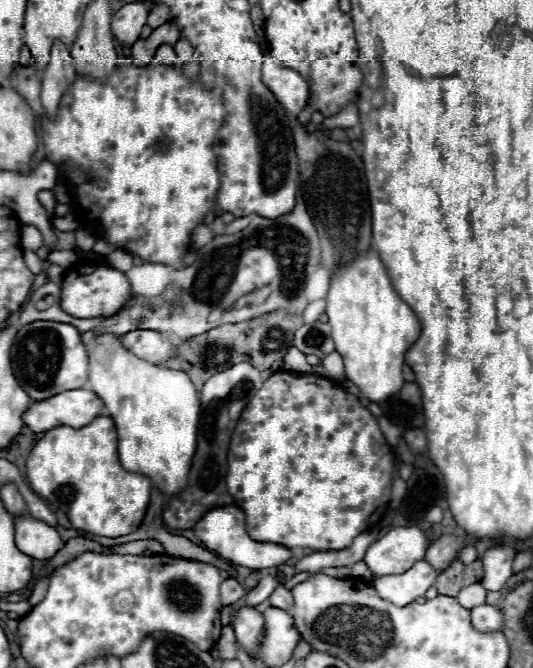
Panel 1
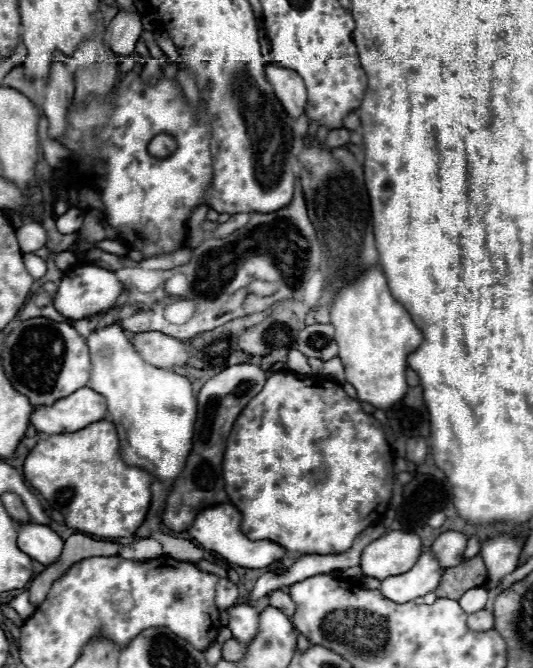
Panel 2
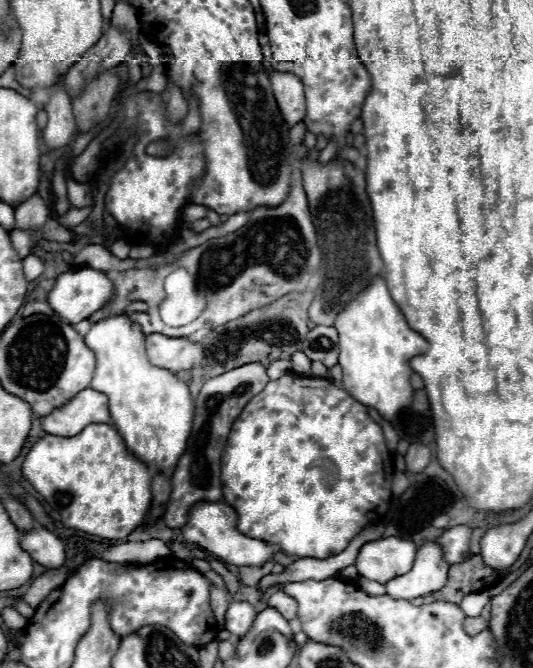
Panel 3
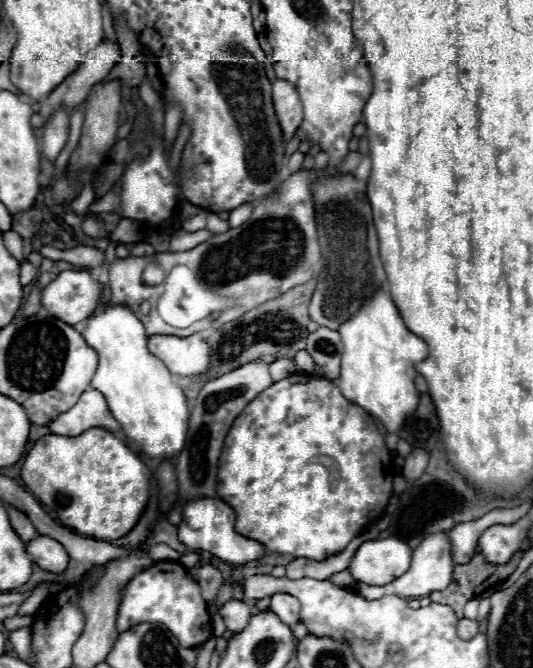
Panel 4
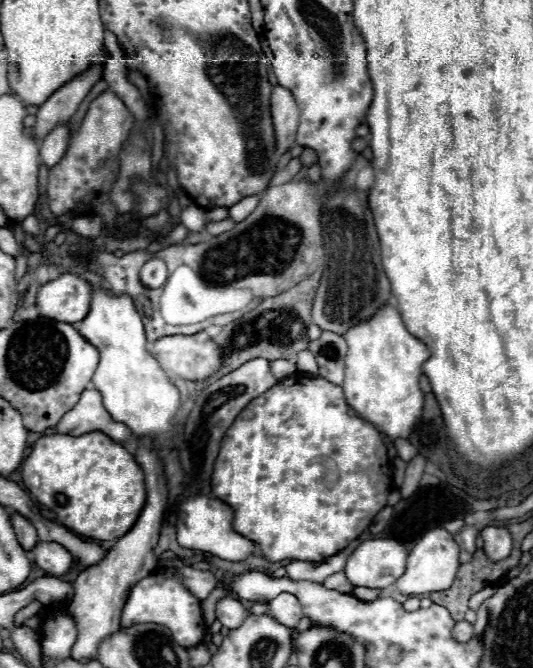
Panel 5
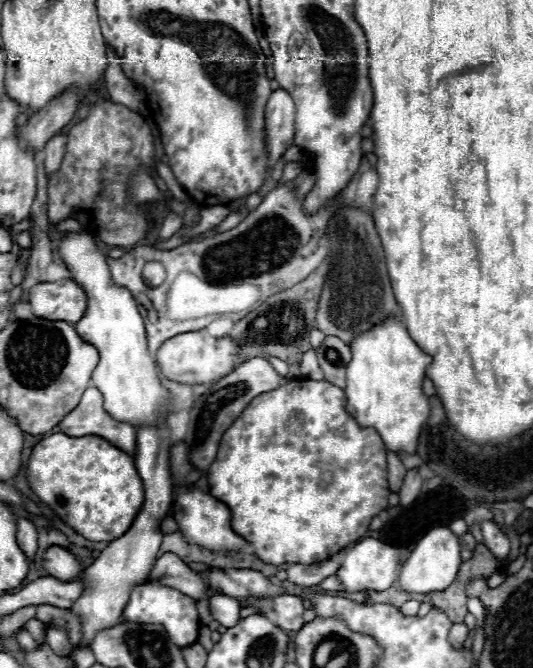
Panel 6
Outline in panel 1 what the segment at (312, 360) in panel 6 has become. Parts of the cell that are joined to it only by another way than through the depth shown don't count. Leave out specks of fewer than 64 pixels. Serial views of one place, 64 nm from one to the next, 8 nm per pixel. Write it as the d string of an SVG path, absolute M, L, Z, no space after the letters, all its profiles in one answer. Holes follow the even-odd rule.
M290 348L288 354L284 356L284 370L312 374L312 366L306 362L306 356L298 348Z

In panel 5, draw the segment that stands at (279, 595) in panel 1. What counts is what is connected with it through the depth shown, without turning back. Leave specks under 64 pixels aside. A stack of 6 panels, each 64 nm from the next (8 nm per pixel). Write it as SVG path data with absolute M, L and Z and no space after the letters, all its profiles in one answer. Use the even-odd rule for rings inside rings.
M280 594L274 600L270 600L268 602L268 614L290 630L294 630L298 626L300 618L304 616L300 602L292 594Z

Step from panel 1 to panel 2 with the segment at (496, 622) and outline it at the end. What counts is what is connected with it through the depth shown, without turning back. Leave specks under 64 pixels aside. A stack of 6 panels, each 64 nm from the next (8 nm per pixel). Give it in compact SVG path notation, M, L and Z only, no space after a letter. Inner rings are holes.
M480 610L476 614L468 616L468 628L472 632L484 632L484 630L492 630L494 628L494 616L488 610Z

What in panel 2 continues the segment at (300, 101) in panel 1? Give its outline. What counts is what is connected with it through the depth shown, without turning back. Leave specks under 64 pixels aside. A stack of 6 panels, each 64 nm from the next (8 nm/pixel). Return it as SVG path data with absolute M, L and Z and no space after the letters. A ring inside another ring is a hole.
M272 64L266 66L266 78L274 88L276 98L284 106L284 110L296 120L306 110L306 86L302 78L294 70L276 68Z

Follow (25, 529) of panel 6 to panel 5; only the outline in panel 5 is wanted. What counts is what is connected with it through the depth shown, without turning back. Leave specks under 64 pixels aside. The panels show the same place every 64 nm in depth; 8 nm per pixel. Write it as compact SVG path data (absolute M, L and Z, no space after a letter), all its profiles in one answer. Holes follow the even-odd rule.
M12 514L12 524L14 524L14 530L16 530L20 546L30 552L38 544L36 528L24 516L20 516L20 514Z

